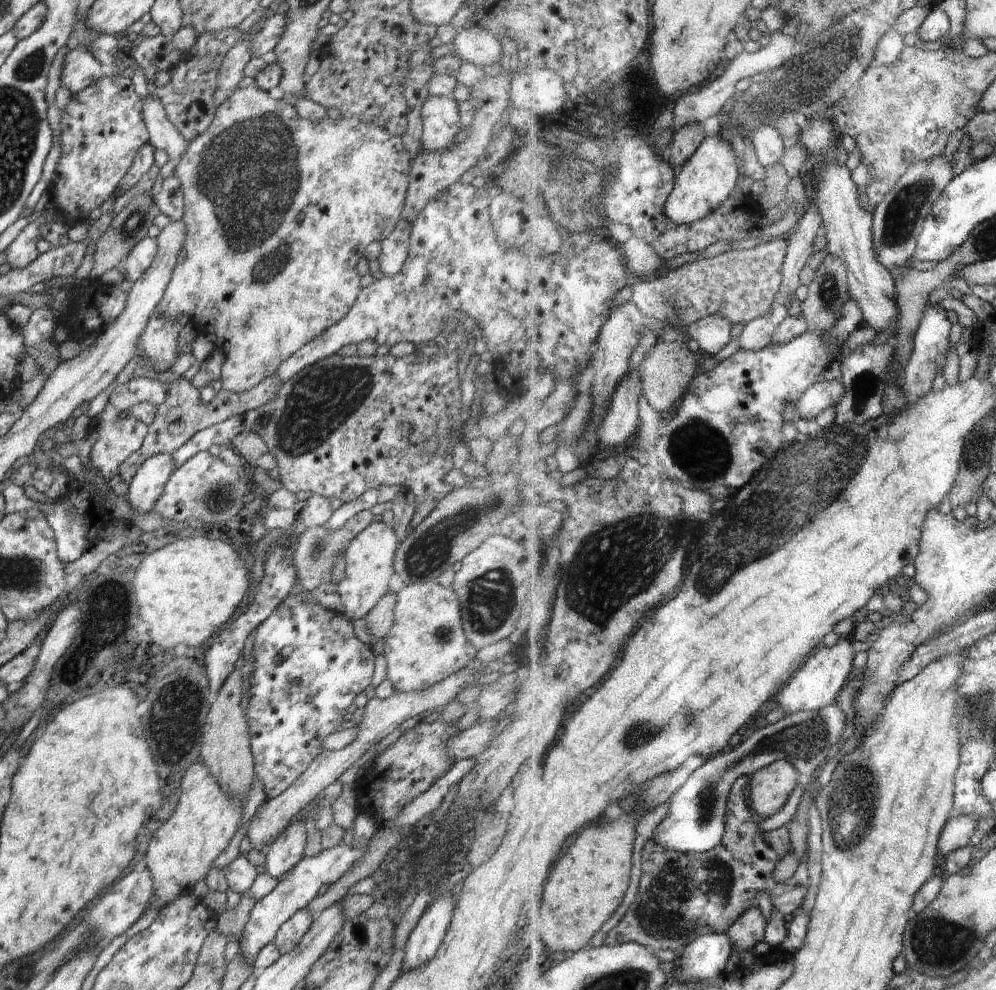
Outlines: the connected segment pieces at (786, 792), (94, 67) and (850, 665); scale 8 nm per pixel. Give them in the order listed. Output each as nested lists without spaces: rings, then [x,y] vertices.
[[[778,760],[752,777],[750,801],[759,819],[779,814],[790,800],[802,776],[788,760]]]
[[[82,42],[69,51],[64,60],[64,72],[60,78],[61,86],[66,86],[72,94],[80,92],[102,78],[102,64]]]
[[[852,635],[841,639],[831,648],[822,647],[805,664],[805,667],[797,673],[797,676],[785,686],[780,695],[775,697],[776,707],[785,716],[796,714],[796,712],[818,712],[830,708],[832,704],[839,702],[839,698],[847,684],[854,678],[854,658],[856,658],[856,648],[853,644]]]

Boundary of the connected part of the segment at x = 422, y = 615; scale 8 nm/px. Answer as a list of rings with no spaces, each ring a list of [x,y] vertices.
[[[436,581],[405,585],[397,592],[392,628],[387,632],[382,658],[387,662],[387,679],[395,691],[421,691],[443,681],[447,676],[468,666],[475,658],[477,648],[465,637],[462,613],[456,593]]]

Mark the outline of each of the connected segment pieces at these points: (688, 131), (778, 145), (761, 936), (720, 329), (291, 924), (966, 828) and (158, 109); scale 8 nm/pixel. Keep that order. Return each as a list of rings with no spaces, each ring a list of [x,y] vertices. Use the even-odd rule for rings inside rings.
[[[702,122],[687,124],[674,134],[674,139],[670,145],[672,152],[670,162],[678,175],[682,174],[683,168],[699,151],[707,138],[706,128]]]
[[[770,122],[753,134],[752,141],[756,148],[756,154],[759,162],[766,168],[782,164],[785,152],[785,140],[780,131]]]
[[[760,906],[752,907],[734,923],[729,933],[739,950],[752,952],[758,942],[766,941],[768,924],[769,921]]]
[[[712,315],[686,328],[689,338],[696,339],[700,347],[710,355],[722,358],[730,346],[734,334],[732,323],[723,316]]]
[[[307,909],[296,912],[292,918],[288,918],[278,932],[276,932],[273,944],[278,946],[281,954],[288,954],[296,948],[296,944],[308,932],[313,922],[313,917]]]
[[[974,815],[954,817],[940,840],[941,856],[950,858],[956,850],[960,851],[968,846],[978,828],[978,821]]]
[[[149,95],[143,98],[142,116],[149,135],[149,144],[154,149],[162,149],[168,155],[168,162],[161,168],[161,176],[166,179],[173,176],[180,158],[184,156],[186,148],[190,146],[190,141],[186,140],[172,122],[168,120],[162,104],[158,98]]]

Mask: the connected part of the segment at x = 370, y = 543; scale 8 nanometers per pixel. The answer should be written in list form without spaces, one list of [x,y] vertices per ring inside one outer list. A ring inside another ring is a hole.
[[[372,521],[350,541],[345,552],[346,576],[337,584],[336,589],[342,606],[345,607],[345,612],[342,614],[350,622],[365,618],[380,599],[389,592],[388,582],[395,572],[393,558],[399,543],[398,534],[382,521]]]

